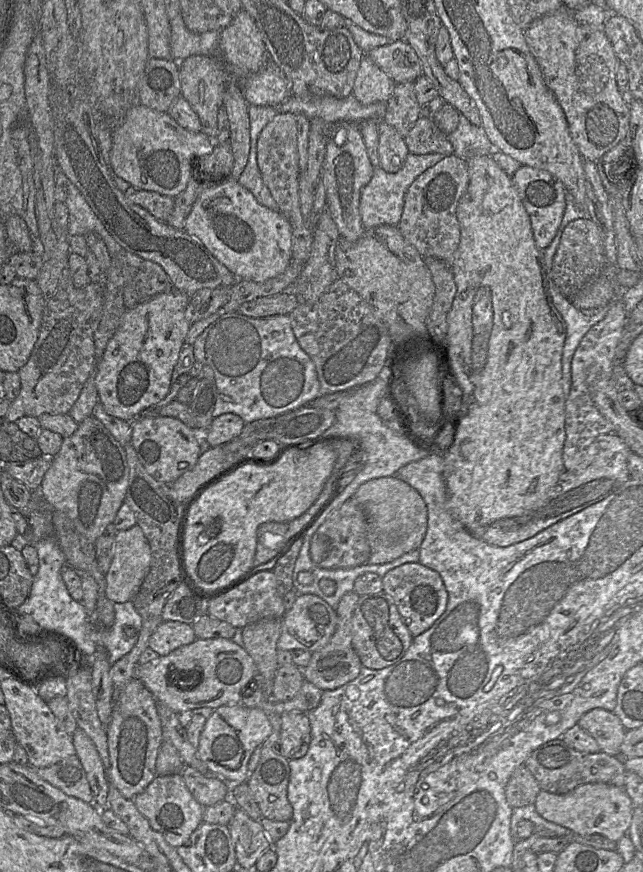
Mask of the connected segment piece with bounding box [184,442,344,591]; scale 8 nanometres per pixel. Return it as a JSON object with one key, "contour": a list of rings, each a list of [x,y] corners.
{"contour":[[[329,442],[301,449],[290,449],[273,464],[246,465],[201,495],[189,510],[184,537],[187,571],[199,587],[210,591],[224,586],[253,565],[257,546],[257,529],[261,524],[271,521],[288,522],[307,511],[317,500],[332,474],[337,460],[334,444],[344,448],[340,443]]]}

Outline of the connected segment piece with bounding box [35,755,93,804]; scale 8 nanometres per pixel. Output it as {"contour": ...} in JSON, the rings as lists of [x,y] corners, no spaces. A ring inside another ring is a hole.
{"contour":[[[76,755],[45,768],[35,769],[37,775],[64,794],[93,804],[92,792],[85,771]]]}

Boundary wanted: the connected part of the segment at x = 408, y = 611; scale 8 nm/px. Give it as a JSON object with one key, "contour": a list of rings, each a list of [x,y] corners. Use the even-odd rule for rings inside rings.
{"contour":[[[408,562],[391,569],[382,577],[382,584],[382,592],[393,600],[413,637],[429,629],[446,609],[448,594],[442,578],[420,563]]]}

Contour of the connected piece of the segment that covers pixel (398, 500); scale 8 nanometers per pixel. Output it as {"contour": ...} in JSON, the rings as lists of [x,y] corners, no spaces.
{"contour":[[[396,476],[374,478],[361,484],[353,498],[363,508],[371,547],[367,564],[383,564],[418,550],[427,531],[427,506],[419,492]]]}

